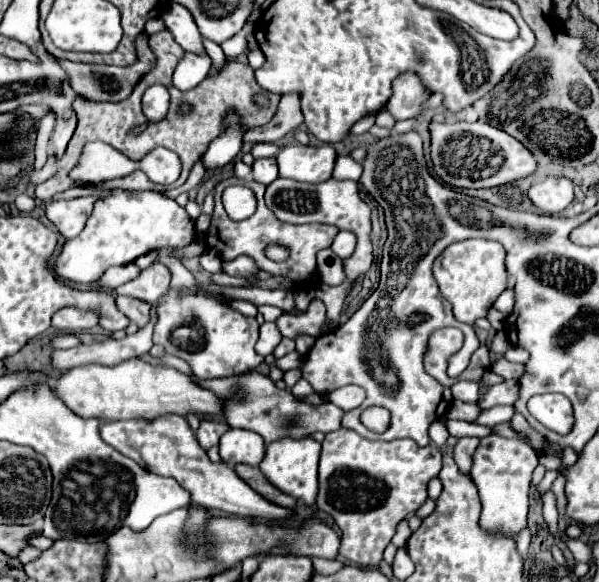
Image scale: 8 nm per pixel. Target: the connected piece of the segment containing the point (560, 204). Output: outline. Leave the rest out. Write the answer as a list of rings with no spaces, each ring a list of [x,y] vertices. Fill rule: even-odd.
[[[547,177],[529,189],[529,199],[541,213],[561,213],[573,201],[573,183],[565,177]]]

